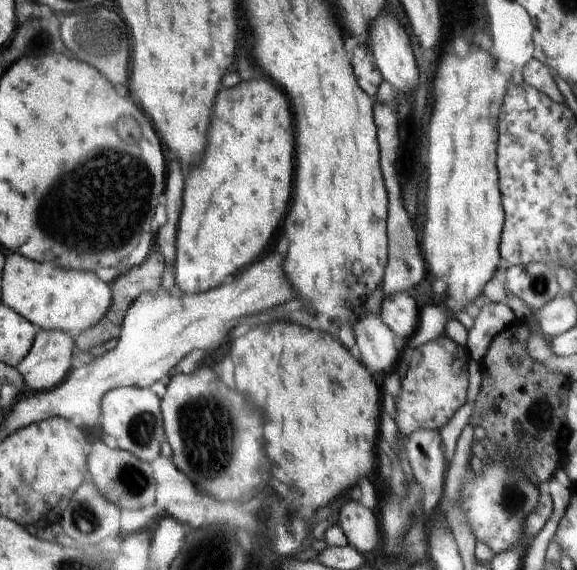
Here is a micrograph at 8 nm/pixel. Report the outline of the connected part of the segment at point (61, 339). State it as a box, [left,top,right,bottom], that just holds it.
[16,330,74,391]

